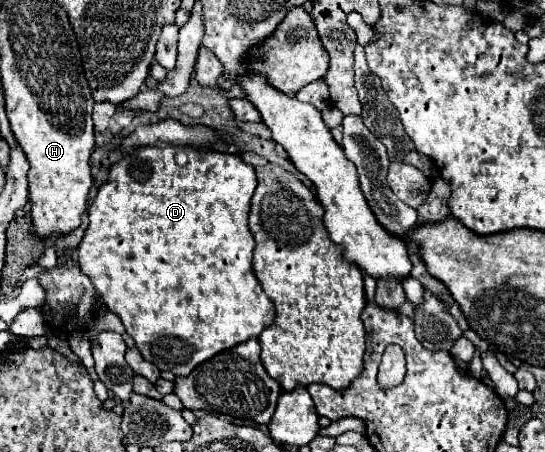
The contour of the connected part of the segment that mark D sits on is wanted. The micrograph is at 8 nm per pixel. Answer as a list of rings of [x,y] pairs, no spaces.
[[[141,146],[139,150],[123,156],[119,162],[111,166],[107,182],[97,190],[97,196],[89,208],[89,226],[77,248],[81,272],[89,276],[95,290],[103,298],[105,306],[121,318],[127,334],[135,340],[135,346],[139,348],[141,356],[147,362],[153,362],[159,370],[171,370],[175,376],[189,376],[197,364],[209,360],[211,356],[223,350],[237,346],[243,340],[257,338],[263,332],[263,328],[273,322],[275,318],[273,302],[257,284],[257,278],[251,268],[251,252],[255,240],[247,226],[247,214],[255,186],[257,186],[255,170],[253,166],[245,164],[239,154],[225,154],[205,148],[179,147],[175,150],[175,146]]]

